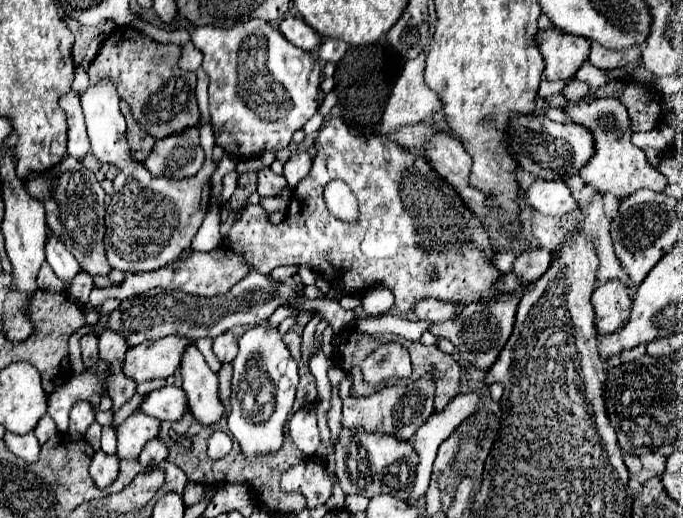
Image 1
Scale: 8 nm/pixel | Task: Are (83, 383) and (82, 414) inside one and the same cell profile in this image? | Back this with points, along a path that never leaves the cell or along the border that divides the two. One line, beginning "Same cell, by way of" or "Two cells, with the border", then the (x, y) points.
Two cells, with the border (66, 434), (69, 426), (70, 412), (78, 402), (81, 402), (82, 400), (87, 400), (92, 405), (93, 408)

